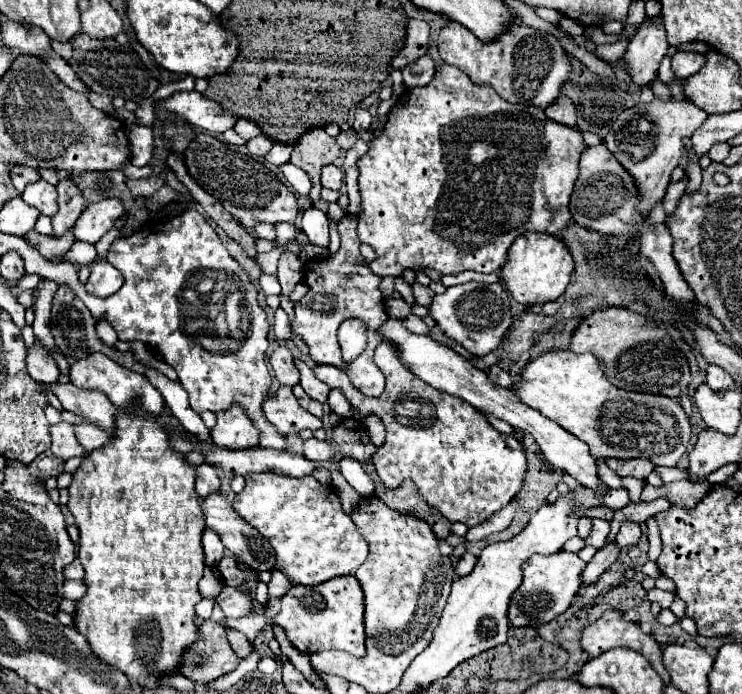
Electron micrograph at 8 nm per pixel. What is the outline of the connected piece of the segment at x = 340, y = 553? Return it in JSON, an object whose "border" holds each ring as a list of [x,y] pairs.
{"border":[[[275,473],[247,475],[247,485],[241,493],[235,495],[233,507],[243,519],[247,519],[271,543],[277,555],[277,563],[279,563],[277,569],[283,575],[287,575],[291,583],[319,585],[339,575],[353,575],[355,569],[367,559],[369,547],[365,539],[359,535],[351,517],[343,513],[335,489],[329,485],[321,485],[311,475],[299,477],[299,479],[291,479],[291,477],[275,475]]]}

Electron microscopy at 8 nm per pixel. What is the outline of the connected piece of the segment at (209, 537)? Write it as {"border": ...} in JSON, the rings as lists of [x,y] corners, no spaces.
{"border":[[[211,529],[203,531],[203,551],[205,551],[205,563],[211,565],[211,567],[217,565],[219,559],[223,557],[225,547],[223,547],[221,539],[217,537],[217,533],[211,531]]]}

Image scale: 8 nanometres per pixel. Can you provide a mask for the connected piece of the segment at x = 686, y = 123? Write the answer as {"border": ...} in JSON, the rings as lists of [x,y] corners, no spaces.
{"border":[[[653,97],[653,101],[649,101],[649,103],[639,103],[639,105],[631,107],[631,109],[625,109],[617,117],[617,121],[613,123],[611,131],[605,137],[605,145],[621,161],[621,165],[635,177],[637,187],[641,191],[641,205],[639,205],[641,213],[649,213],[651,207],[665,195],[667,185],[671,183],[671,171],[677,167],[677,163],[679,163],[679,159],[681,159],[683,151],[685,151],[683,141],[689,139],[695,133],[695,129],[699,129],[703,125],[705,119],[707,119],[707,113],[703,109],[699,109],[695,103],[691,103],[691,99],[689,99],[689,103],[687,101],[679,103],[677,99],[663,101],[661,97]]]}

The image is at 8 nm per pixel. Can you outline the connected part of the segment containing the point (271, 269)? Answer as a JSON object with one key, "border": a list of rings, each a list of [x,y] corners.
{"border":[[[279,249],[272,250],[268,253],[259,253],[256,261],[261,271],[266,274],[275,274],[280,255],[281,251]]]}

